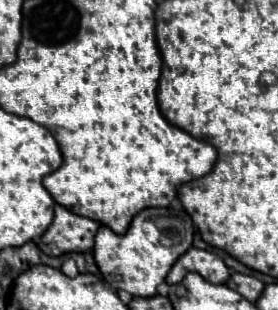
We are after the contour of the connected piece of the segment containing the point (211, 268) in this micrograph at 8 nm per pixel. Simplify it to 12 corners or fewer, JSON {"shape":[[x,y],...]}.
{"shape":[[189,248],[167,274],[179,284],[199,272],[213,284],[225,284],[229,268],[207,250]]}

